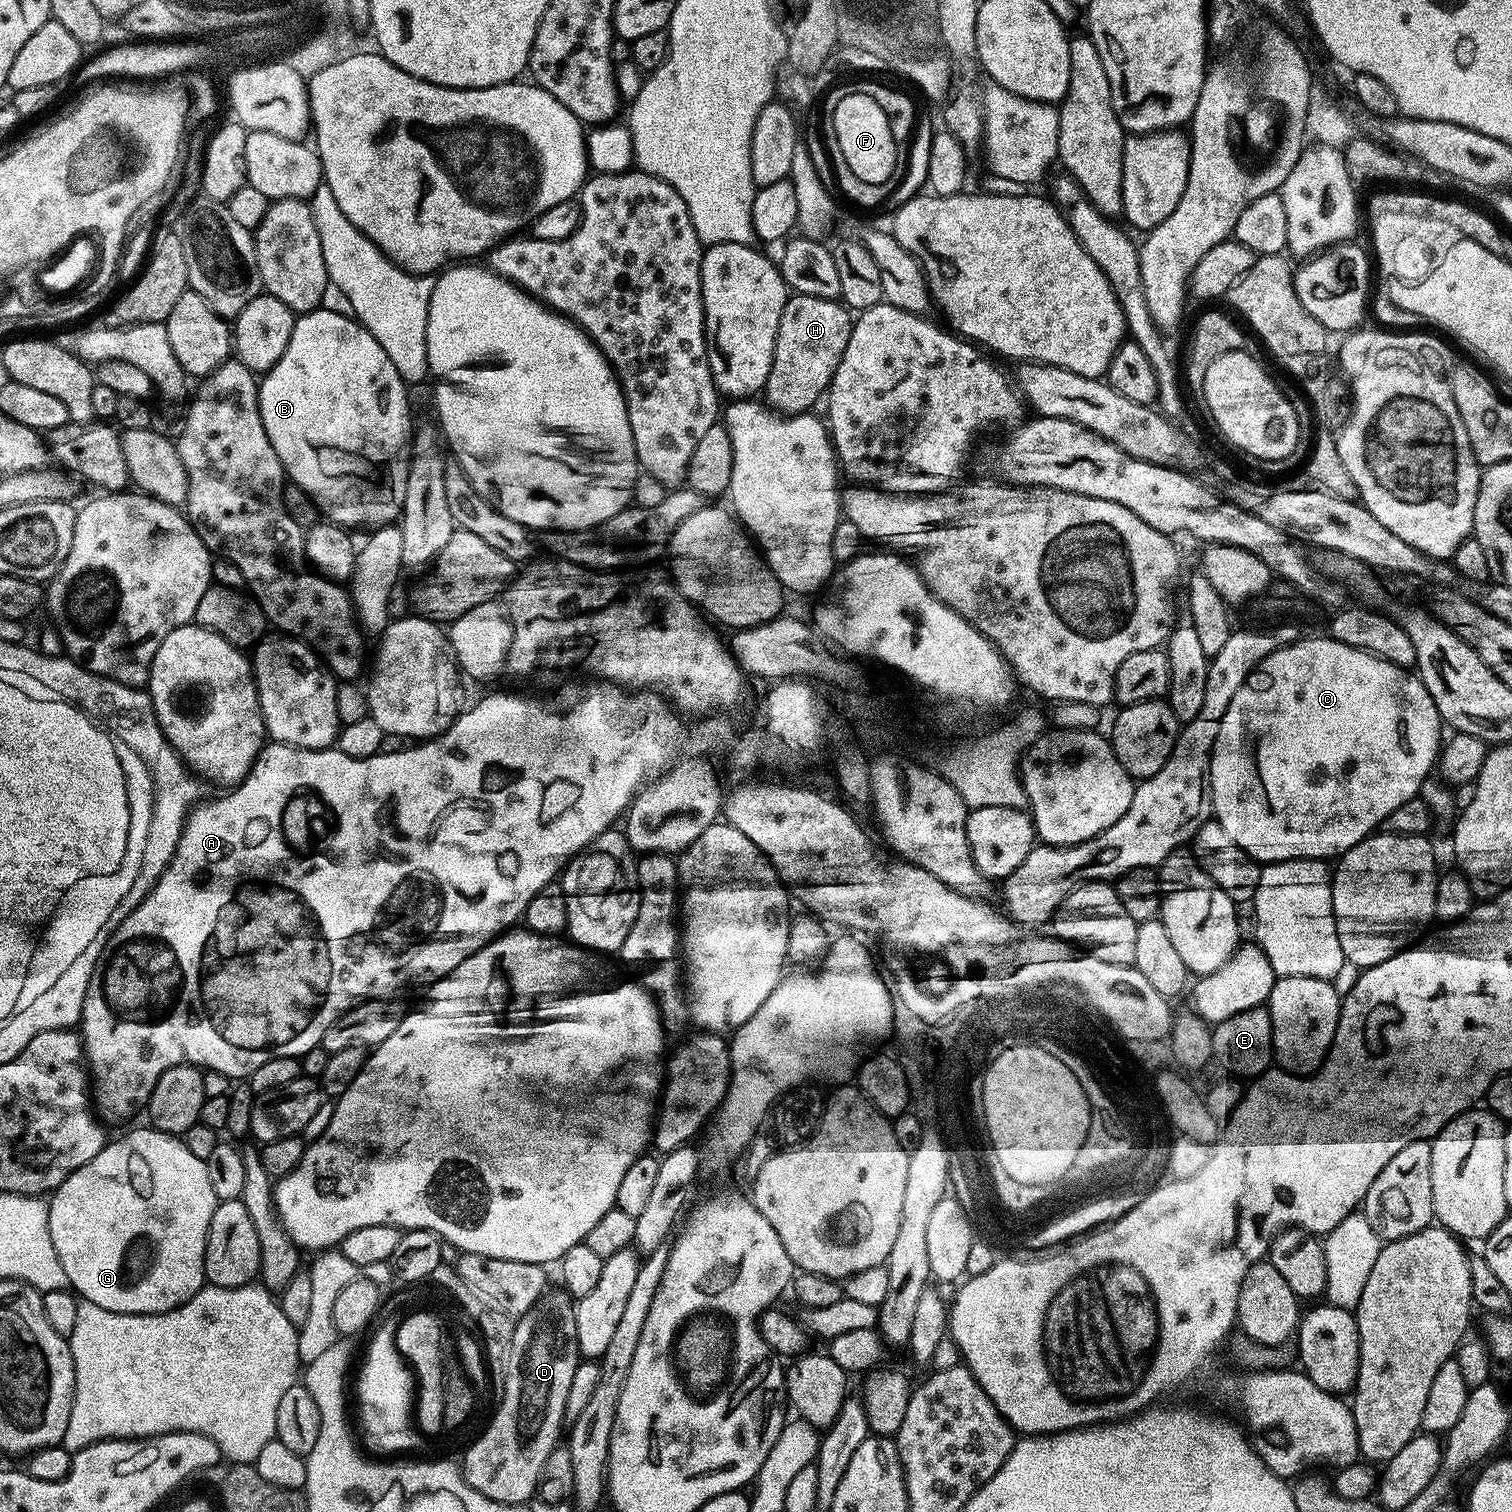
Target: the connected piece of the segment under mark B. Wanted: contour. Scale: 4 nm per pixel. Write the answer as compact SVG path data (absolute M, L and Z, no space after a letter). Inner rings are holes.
M322 307L297 315L296 325L290 334L290 342L286 342L286 350L282 350L282 358L278 358L278 362L269 372L263 373L258 387L260 389L258 406L260 407L262 426L266 430L266 438L270 438L270 446L274 446L274 454L278 454L287 479L291 483L297 484L310 497L316 506L317 513L325 521L338 524L345 530L353 530L352 528L375 530L391 525L399 517L406 494L410 441L413 434L413 429L408 428L409 389L398 372L394 370L394 362L390 362L390 358L382 351L382 346L378 346L374 334L370 334L370 330L363 328L351 315L343 316Z

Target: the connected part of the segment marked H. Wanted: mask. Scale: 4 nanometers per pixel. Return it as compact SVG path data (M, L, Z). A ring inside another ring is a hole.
M789 295L778 322L774 358L762 389L763 399L769 408L795 414L811 409L811 404L825 395L846 350L846 342L850 342L853 319L853 313L839 299Z

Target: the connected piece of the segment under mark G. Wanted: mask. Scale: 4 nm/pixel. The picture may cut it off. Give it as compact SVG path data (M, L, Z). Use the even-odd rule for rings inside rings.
M145 1126L120 1136L117 1140L109 1139L102 1151L94 1154L86 1166L74 1170L57 1186L47 1201L48 1225L50 1226L50 1242L54 1242L54 1250L58 1254L58 1262L62 1262L62 1270L66 1270L66 1278L69 1285L77 1288L83 1299L94 1302L94 1306L102 1306L102 1310L111 1312L125 1312L126 1314L138 1314L139 1316L157 1316L160 1312L169 1312L175 1308L181 1308L198 1290L205 1287L204 1278L204 1251L206 1250L206 1238L210 1218L214 1218L214 1210L217 1206L214 1186L210 1186L210 1174L205 1160L190 1154L190 1150L184 1145L179 1135L170 1132L159 1132L157 1128Z

